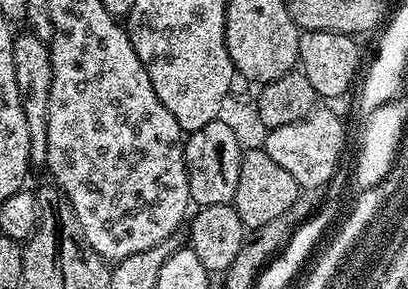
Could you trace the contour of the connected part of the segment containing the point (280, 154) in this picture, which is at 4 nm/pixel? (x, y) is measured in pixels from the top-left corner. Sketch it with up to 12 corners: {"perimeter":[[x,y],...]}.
{"perimeter":[[316,108],[262,149],[304,190],[322,190],[345,150],[343,121]]}

